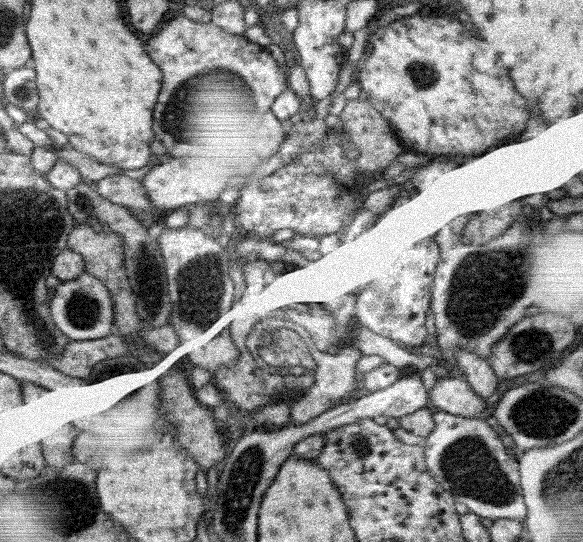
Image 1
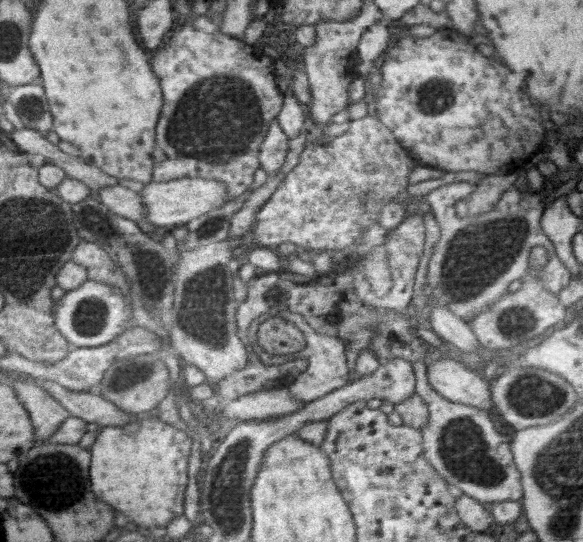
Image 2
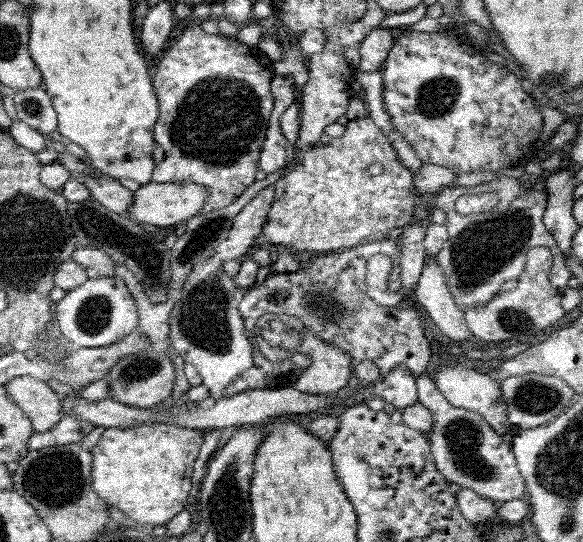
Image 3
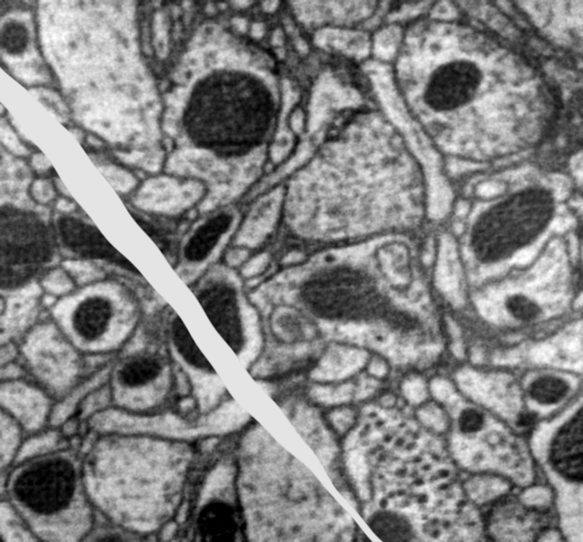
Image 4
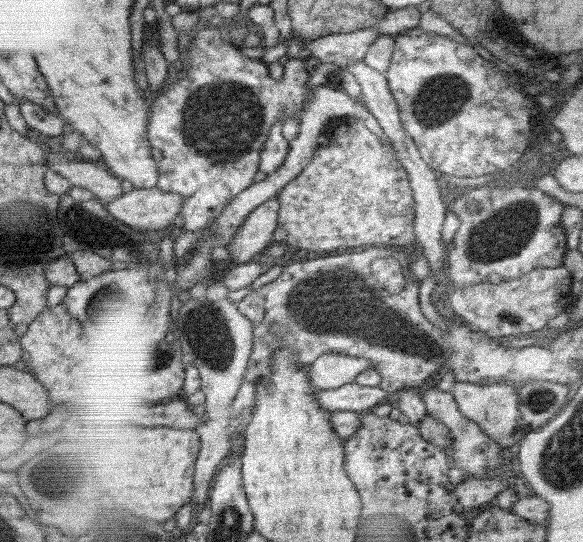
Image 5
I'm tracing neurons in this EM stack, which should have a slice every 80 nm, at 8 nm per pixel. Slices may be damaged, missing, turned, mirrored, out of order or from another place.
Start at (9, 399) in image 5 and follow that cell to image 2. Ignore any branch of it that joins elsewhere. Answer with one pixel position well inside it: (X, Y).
(48, 416)

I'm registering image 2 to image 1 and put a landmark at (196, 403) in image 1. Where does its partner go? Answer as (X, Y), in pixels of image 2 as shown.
(193, 397)

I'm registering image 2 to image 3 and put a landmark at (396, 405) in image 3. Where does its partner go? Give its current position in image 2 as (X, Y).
(396, 405)

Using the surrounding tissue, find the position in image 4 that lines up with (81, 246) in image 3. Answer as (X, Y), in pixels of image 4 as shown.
(71, 256)

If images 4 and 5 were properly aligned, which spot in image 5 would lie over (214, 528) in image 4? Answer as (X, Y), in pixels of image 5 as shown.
(225, 517)

